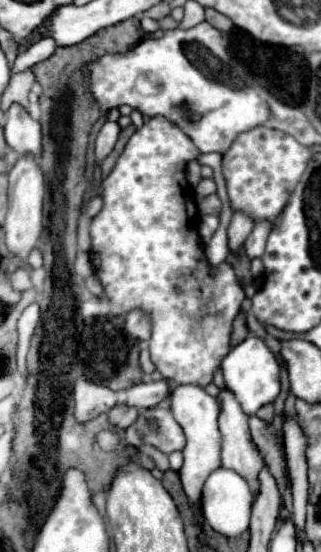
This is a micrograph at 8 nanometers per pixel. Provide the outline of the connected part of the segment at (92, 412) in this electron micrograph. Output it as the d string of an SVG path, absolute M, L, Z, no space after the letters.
M80 376L74 386L74 402L74 418L78 422L88 422L116 406L116 392Z

